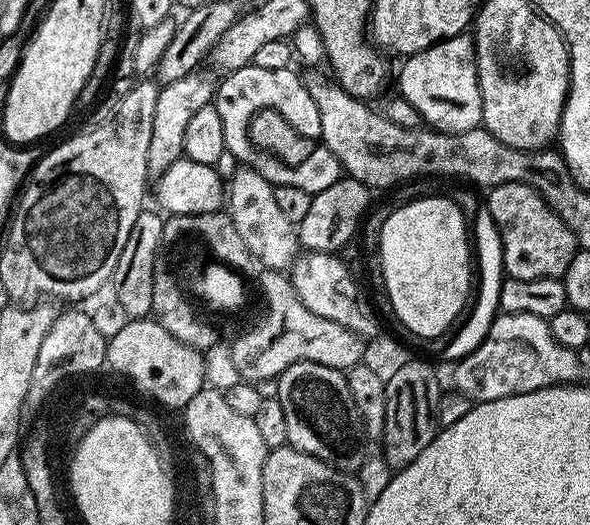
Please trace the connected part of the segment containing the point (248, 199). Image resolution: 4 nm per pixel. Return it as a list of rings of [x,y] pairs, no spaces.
[[[246,166],[234,170],[231,182],[233,184],[230,187],[228,184],[227,187],[227,214],[233,218],[235,229],[239,229],[239,237],[243,237],[243,245],[247,245],[247,249],[258,264],[262,263],[260,265],[262,268],[280,272],[292,268],[299,255],[299,231],[295,224],[287,221],[287,217],[283,217],[283,212],[279,210],[273,192],[274,184],[267,182],[257,171]]]

